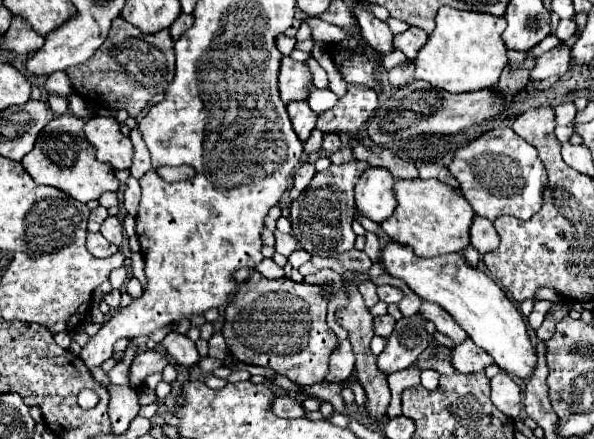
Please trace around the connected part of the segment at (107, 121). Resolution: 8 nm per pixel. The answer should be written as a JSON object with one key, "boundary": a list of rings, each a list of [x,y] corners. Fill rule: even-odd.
{"boundary":[[[93,116],[85,124],[85,138],[95,146],[95,158],[107,162],[117,170],[127,170],[133,158],[133,144],[121,134],[115,118]]]}

